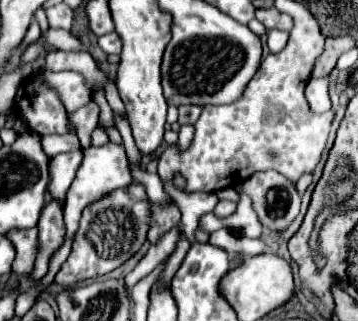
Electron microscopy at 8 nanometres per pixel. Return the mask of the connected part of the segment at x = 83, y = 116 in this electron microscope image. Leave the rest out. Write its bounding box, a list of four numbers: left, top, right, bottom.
[71,102,99,146]

